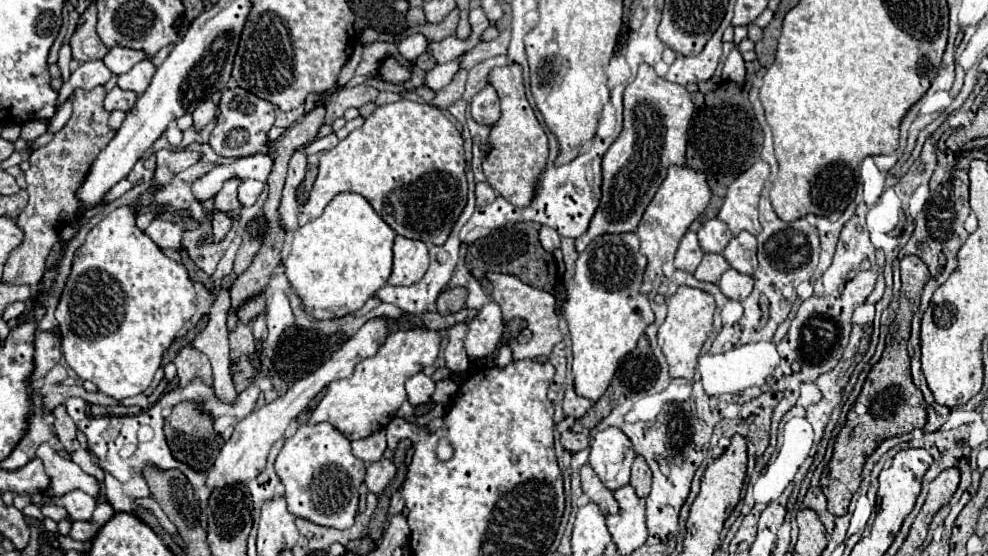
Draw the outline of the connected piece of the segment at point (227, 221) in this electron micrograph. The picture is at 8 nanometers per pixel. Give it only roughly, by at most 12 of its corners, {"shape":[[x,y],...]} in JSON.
{"shape":[[214,211],[212,231],[220,243],[232,227],[234,217],[226,211]]}

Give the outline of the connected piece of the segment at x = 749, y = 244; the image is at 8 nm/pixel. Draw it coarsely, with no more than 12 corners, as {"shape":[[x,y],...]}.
{"shape":[[732,237],[722,253],[732,269],[752,275],[758,267],[756,237]]}

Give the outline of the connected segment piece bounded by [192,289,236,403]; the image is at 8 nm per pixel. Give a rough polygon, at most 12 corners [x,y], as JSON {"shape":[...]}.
{"shape":[[222,289],[210,307],[206,329],[192,341],[214,369],[214,391],[236,401],[230,377],[226,315],[230,291]]}

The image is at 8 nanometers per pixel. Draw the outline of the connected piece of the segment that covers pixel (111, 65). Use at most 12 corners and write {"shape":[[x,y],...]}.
{"shape":[[112,47],[102,61],[114,75],[128,73],[142,51]]}

